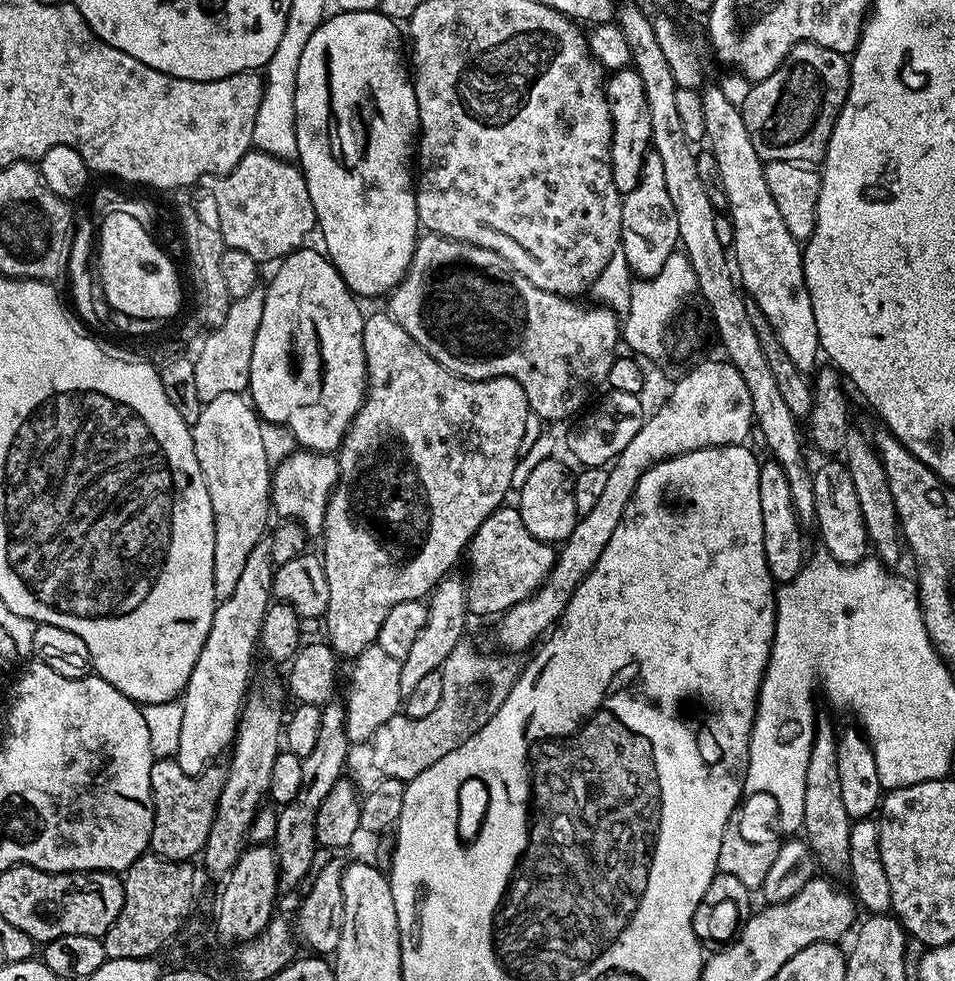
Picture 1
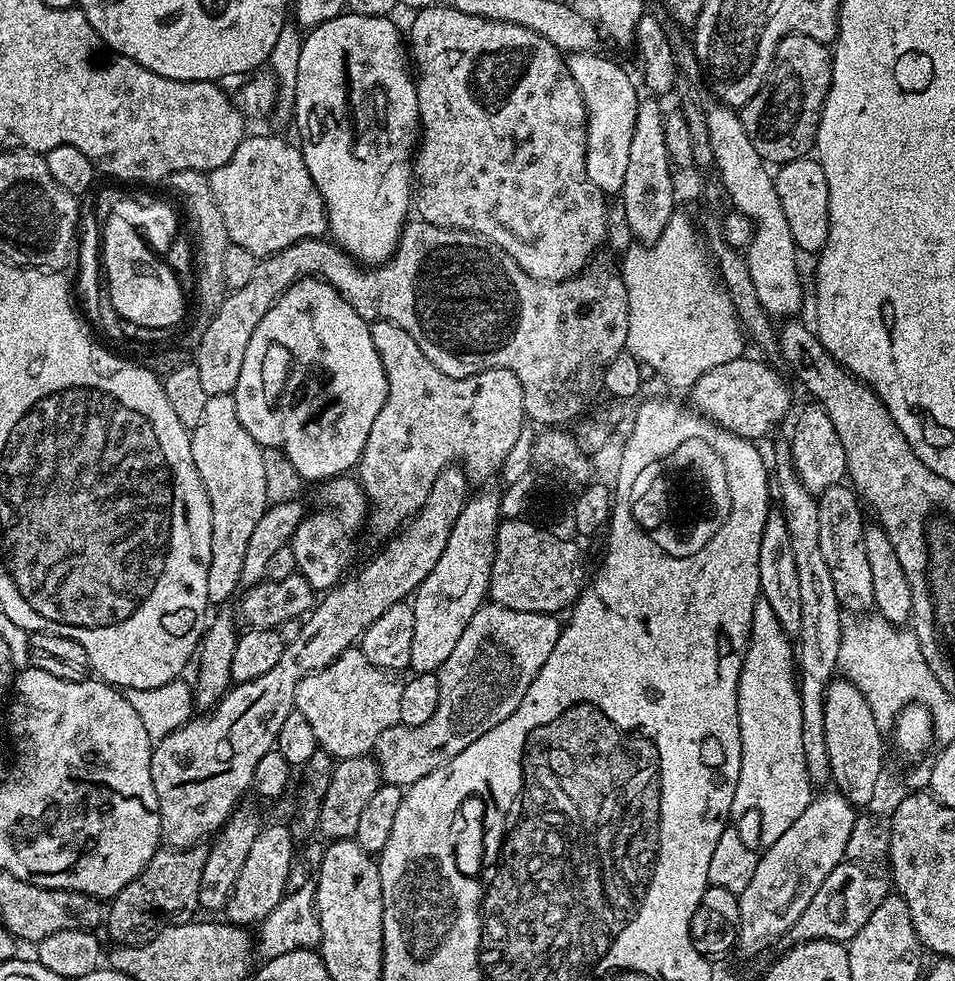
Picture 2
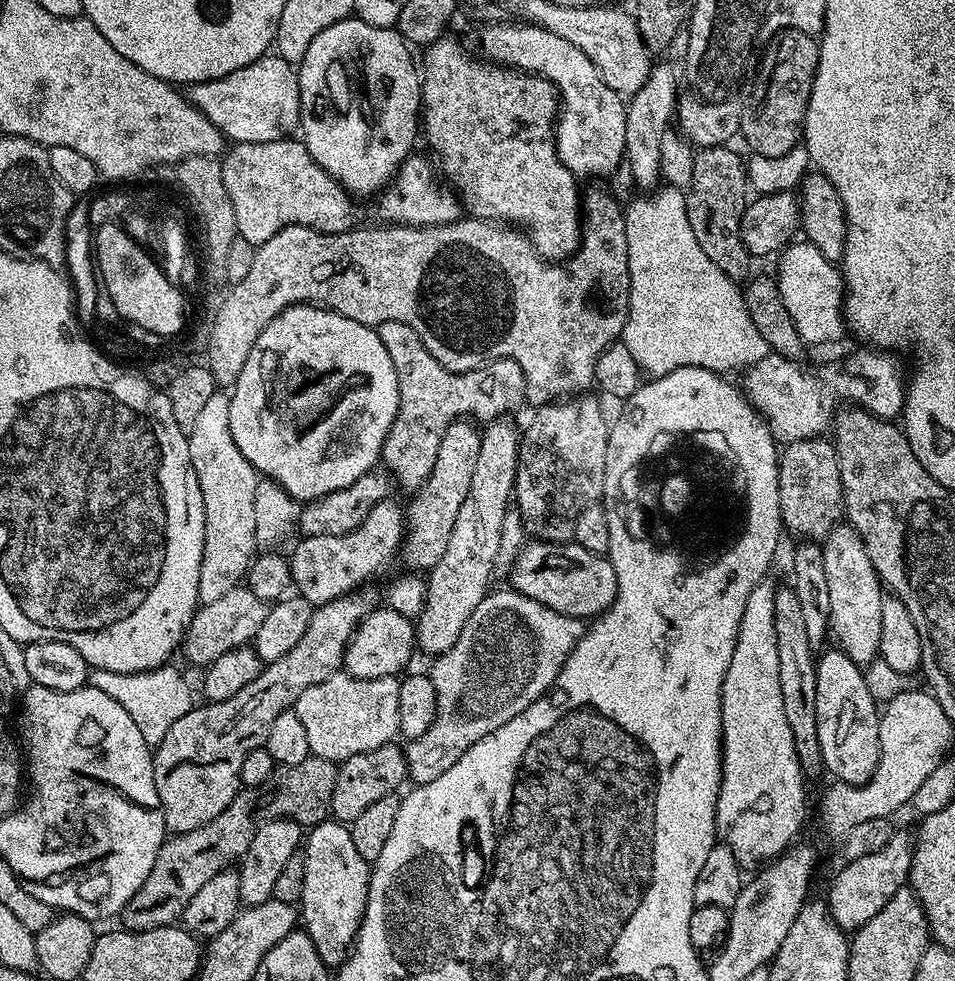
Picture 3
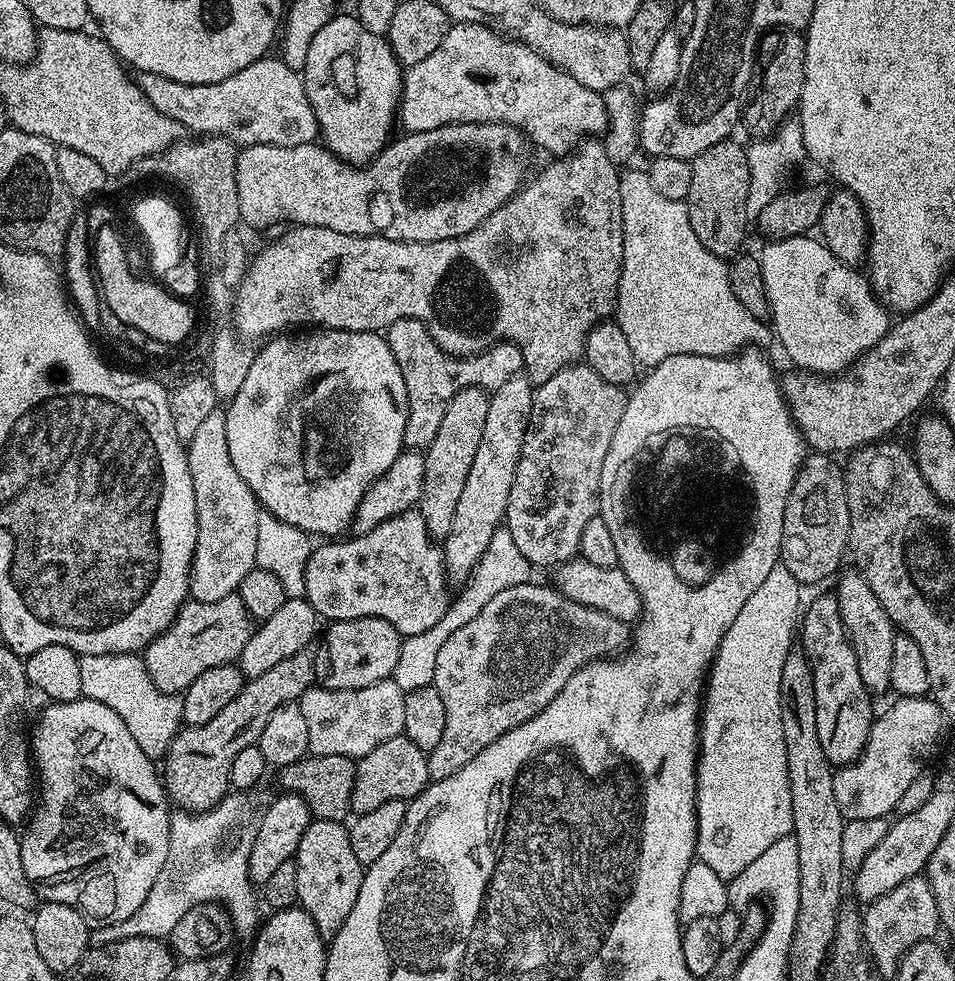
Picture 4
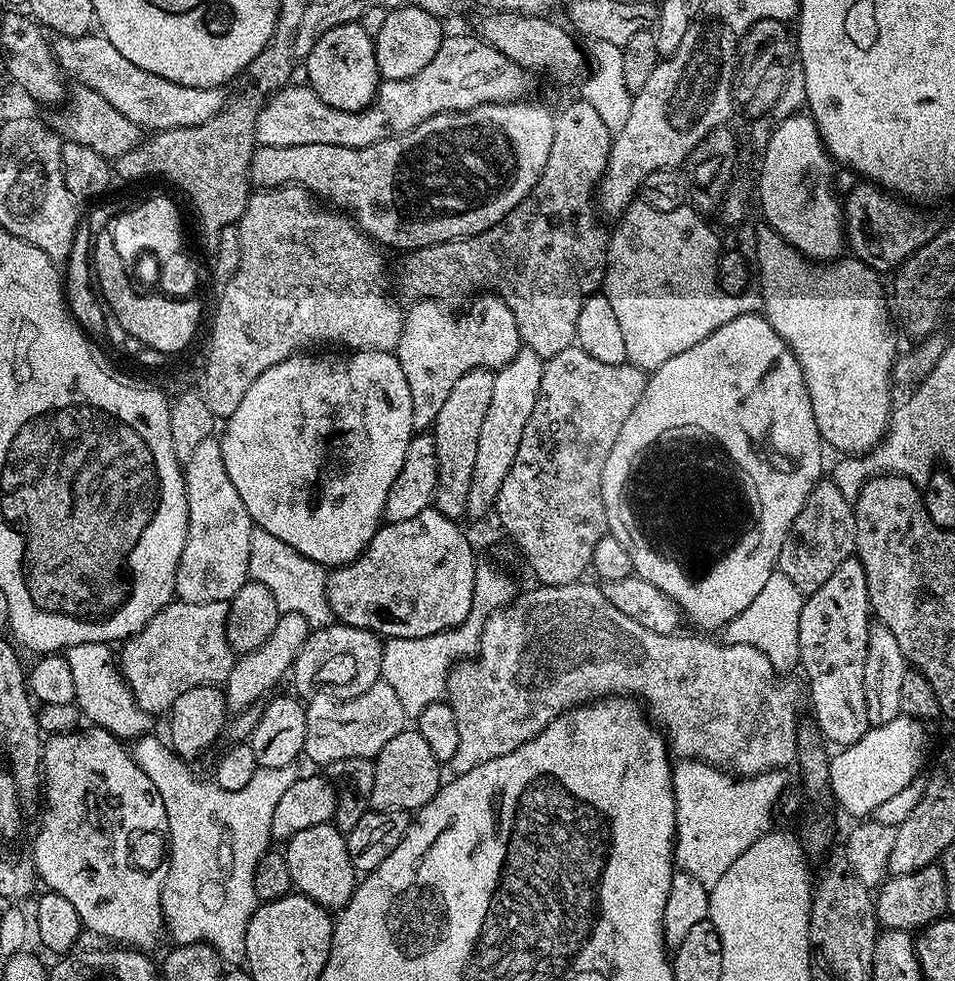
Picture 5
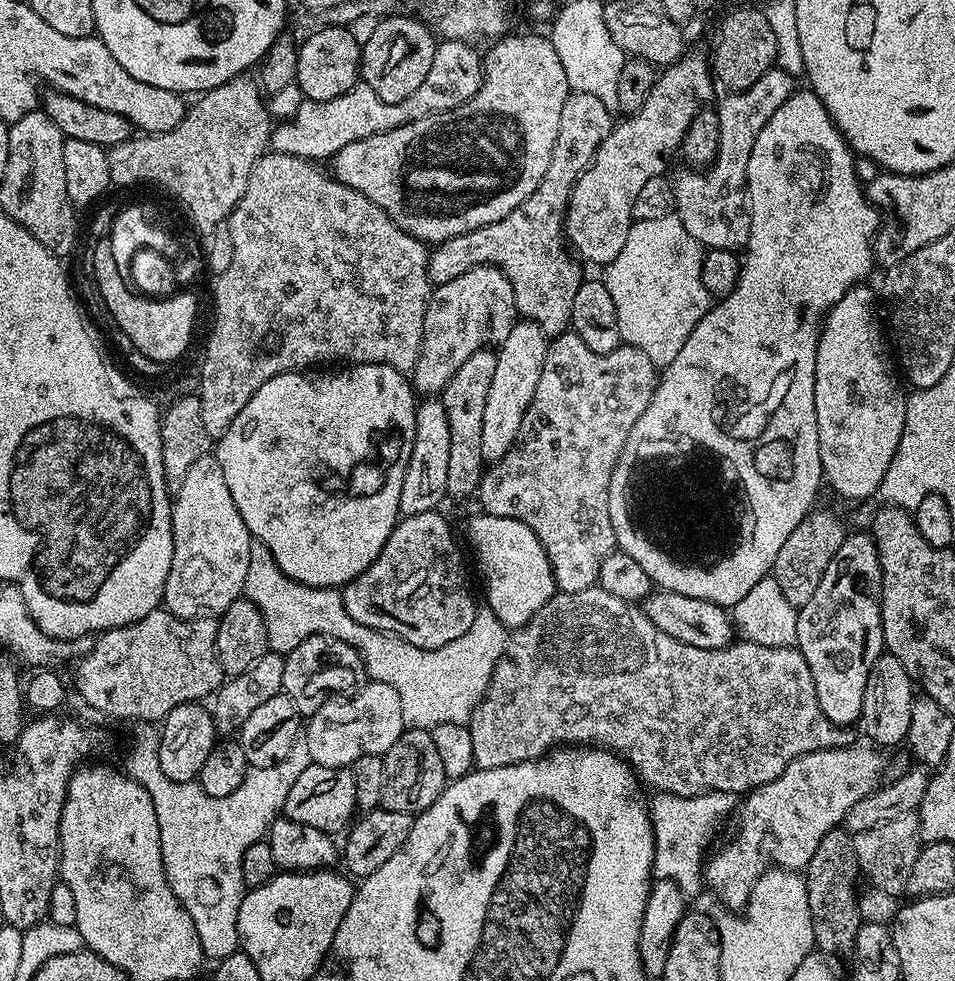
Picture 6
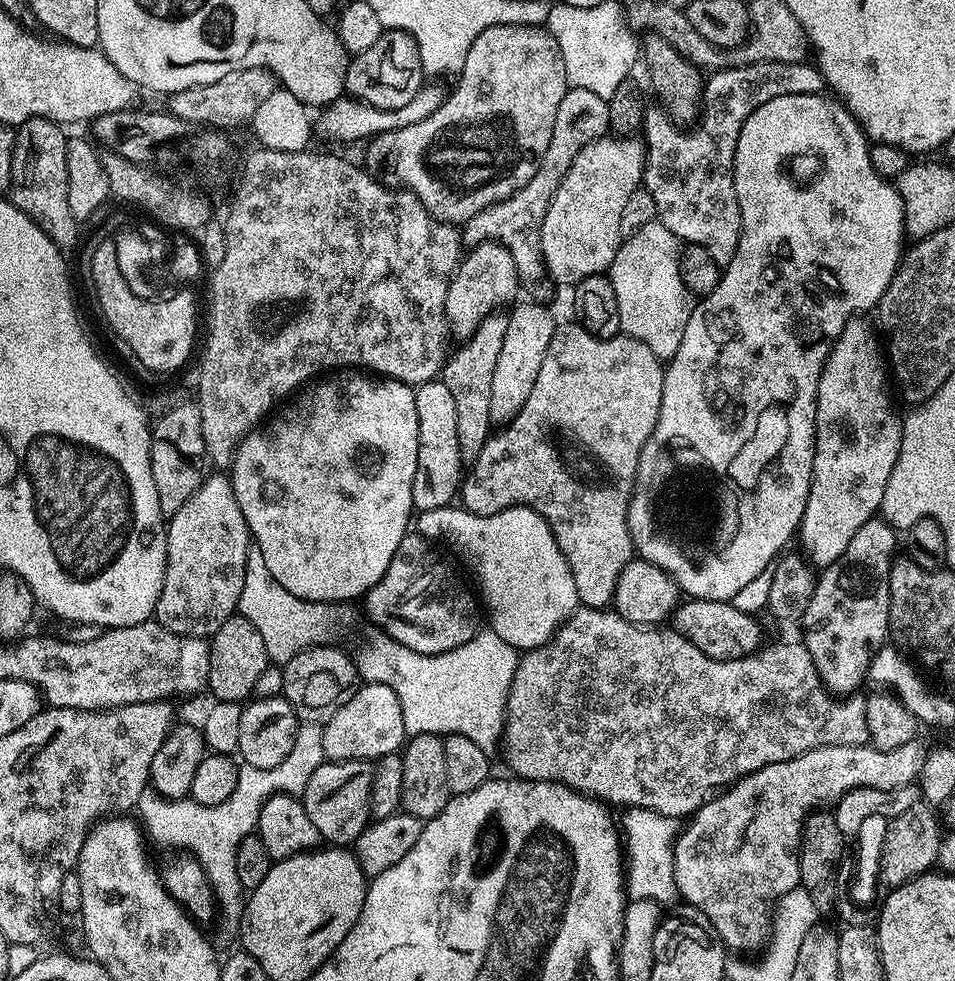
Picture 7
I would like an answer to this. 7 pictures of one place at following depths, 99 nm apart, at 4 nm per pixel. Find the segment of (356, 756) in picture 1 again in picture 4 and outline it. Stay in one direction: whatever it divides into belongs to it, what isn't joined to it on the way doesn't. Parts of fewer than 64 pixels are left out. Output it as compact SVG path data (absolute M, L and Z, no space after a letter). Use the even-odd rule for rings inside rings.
M536 583L510 586L510 590L494 594L494 598L478 610L478 618L470 618L466 626L454 630L454 634L442 642L431 687L438 690L446 705L446 731L442 733L438 746L428 753L429 781L458 774L458 770L462 770L470 758L478 758L490 742L502 738L502 734L522 726L522 722L546 710L546 706L558 698L562 686L566 686L566 682L570 682L582 666L625 651L630 640L629 625L610 618L610 614L602 614L602 610L587 608L566 598L555 587L548 585L547 588Z

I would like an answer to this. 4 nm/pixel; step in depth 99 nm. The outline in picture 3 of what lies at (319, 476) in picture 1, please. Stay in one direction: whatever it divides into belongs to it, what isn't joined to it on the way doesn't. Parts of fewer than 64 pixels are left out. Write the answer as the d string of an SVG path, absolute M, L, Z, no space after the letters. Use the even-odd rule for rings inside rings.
M389 498L378 502L374 506L374 510L370 510L370 514L366 514L366 518L353 532L347 532L341 536L309 536L305 535L304 540L297 539L295 541L296 549L290 555L290 563L292 566L292 582L295 591L302 598L306 598L306 602L310 602L314 606L321 604L333 604L338 598L353 595L363 586L367 580L372 580L392 559L397 559L398 553L401 551L404 542L404 512L394 502L395 499Z

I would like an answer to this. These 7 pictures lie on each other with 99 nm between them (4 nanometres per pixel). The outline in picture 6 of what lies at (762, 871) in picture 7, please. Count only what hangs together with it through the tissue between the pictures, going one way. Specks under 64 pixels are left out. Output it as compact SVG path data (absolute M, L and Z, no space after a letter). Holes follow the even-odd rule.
M856 747L823 748L817 752L802 754L794 758L794 762L790 762L790 766L786 766L786 770L778 774L778 778L766 782L761 788L753 788L747 793L738 808L740 821L736 824L736 837L721 852L713 851L707 857L702 877L707 891L709 888L714 895L721 896L728 904L743 905L747 901L757 876L762 871L760 852L769 860L767 862L769 865L777 868L789 870L807 868L810 858L814 858L814 850L818 850L818 842L822 837L831 828L841 827L844 815L848 813L850 806L854 806L858 798L866 798L866 794L876 791L878 787L876 779L884 768L883 758L876 753L879 751L875 747Z

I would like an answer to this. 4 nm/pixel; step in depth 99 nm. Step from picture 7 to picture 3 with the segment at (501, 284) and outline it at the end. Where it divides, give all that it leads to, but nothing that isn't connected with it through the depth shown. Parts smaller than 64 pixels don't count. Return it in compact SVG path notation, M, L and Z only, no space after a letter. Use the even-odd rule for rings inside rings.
M382 322L375 325L390 362L394 362L394 374L398 374L398 414L390 426L390 434L384 440L382 464L389 477L407 490L415 490L426 482L434 468L434 458L442 434L450 425L461 418L491 422L507 417L508 412L525 403L526 378L522 366L513 360L493 360L487 366L472 372L452 372L418 338L406 322Z

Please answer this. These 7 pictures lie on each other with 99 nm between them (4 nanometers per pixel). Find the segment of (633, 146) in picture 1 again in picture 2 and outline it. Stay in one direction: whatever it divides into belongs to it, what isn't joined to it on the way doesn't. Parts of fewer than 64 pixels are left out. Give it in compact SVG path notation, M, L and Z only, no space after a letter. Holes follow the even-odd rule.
M595 51L573 52L566 63L588 111L587 173L590 182L594 182L600 192L620 194L624 191L630 142L634 139L634 118L638 118L642 96L636 93L632 76L622 65L596 55Z

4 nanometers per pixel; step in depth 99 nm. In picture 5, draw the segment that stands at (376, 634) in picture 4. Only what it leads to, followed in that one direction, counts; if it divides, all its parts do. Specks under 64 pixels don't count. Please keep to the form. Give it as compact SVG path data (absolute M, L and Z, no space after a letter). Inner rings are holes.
M333 622L327 624L325 628L317 628L309 631L306 642L298 654L298 658L292 664L290 681L296 689L295 695L300 698L316 698L323 694L328 698L337 700L349 700L374 686L380 680L380 671L382 670L382 650L384 649L384 640L376 633L365 628L355 628L349 624Z

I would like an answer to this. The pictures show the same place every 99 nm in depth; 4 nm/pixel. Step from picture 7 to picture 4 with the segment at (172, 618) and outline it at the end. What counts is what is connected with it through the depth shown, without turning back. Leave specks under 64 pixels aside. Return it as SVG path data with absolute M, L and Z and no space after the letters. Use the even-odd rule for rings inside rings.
M217 406L201 422L194 438L186 442L198 526L192 572L188 576L188 595L198 602L218 602L218 598L233 595L242 578L256 567L258 554L258 514L262 509L250 486L242 482L242 474L234 470L234 462L230 462L224 414L225 409Z

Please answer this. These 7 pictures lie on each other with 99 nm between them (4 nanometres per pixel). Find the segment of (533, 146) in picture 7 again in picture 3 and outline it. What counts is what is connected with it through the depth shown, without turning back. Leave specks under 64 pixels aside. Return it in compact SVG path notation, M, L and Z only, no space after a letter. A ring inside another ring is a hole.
M285 138L274 142L233 143L222 156L222 182L226 182L226 194L234 206L236 235L246 238L246 242L259 246L278 230L286 226L306 226L319 232L347 232L353 227L353 197L336 181L306 150L303 139ZM419 154L407 156L388 187L379 193L375 203L377 202L377 214L384 219L381 221L391 222L393 225L408 224L411 228L425 228L461 219L462 205L457 193L447 183L442 182L437 165L427 155L425 156Z

